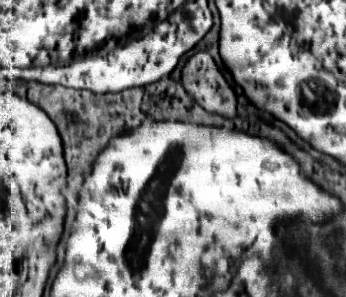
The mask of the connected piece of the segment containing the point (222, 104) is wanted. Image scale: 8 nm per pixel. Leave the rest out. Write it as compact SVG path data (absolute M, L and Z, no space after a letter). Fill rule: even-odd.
M196 52L182 70L182 84L196 102L222 116L236 116L236 94L208 52Z

